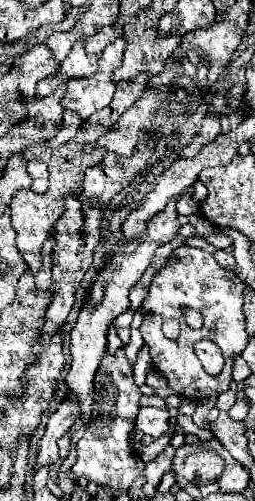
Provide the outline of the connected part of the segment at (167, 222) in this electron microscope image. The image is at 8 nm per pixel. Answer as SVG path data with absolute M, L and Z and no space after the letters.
M176 199L168 201L166 209L156 213L152 217L152 221L148 221L148 231L138 237L136 241L132 241L130 245L126 245L124 249L120 249L110 265L98 275L98 279L94 281L94 285L90 287L88 293L88 307L78 315L76 325L70 331L70 355L72 355L72 365L68 369L68 375L64 379L66 383L66 393L64 393L64 401L72 399L80 413L78 419L88 425L90 421L90 413L92 413L92 399L94 399L94 373L102 361L102 351L106 349L106 331L108 325L114 317L118 317L120 313L124 313L130 307L130 299L128 299L128 291L138 283L138 279L144 275L144 271L148 269L154 253L158 247L170 243L180 229L180 223L176 219Z

